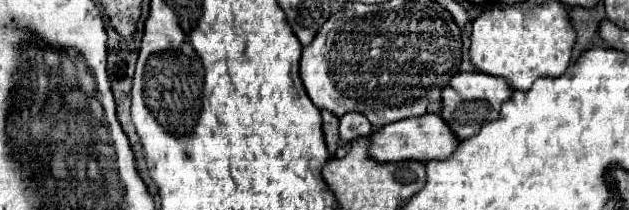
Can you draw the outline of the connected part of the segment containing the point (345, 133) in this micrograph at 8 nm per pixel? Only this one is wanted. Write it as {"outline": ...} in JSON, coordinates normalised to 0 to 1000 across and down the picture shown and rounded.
{"outline":[[[552,538],[552,548],[542,557],[542,662],[548,681],[555,681],[555,671],[561,671],[568,652],[580,652],[590,624],[593,624],[590,586],[574,538]]]}

